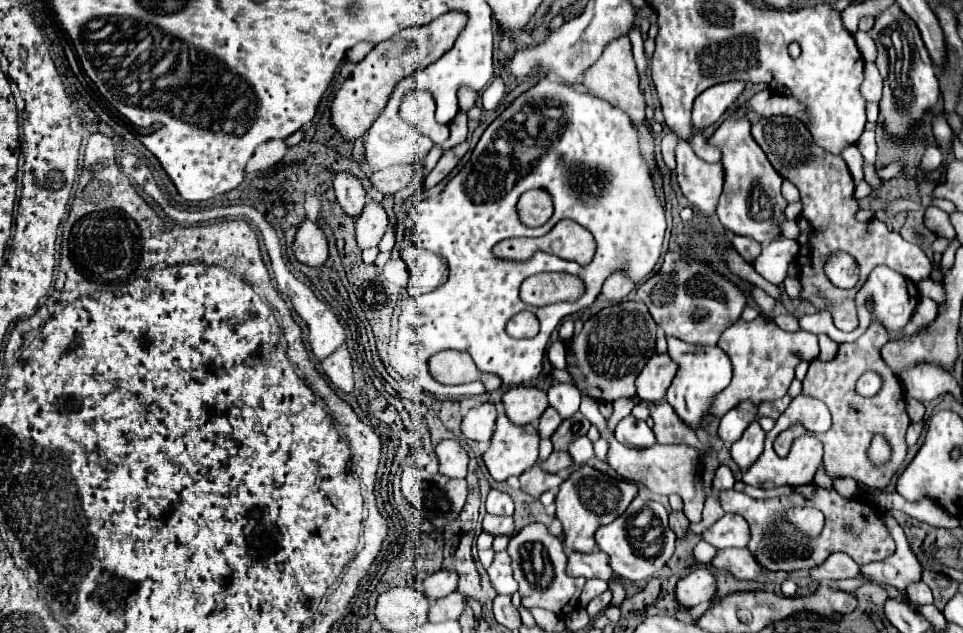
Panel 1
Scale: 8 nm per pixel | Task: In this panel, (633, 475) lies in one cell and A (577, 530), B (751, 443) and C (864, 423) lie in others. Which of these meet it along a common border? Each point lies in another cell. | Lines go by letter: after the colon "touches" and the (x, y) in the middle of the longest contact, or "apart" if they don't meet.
A: touches (627, 480)
B: apart
C: apart

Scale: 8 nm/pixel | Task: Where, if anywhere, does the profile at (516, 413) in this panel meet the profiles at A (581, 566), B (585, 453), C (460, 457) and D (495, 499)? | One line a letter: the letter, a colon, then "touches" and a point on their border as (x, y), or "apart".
A: apart
B: apart
C: apart
D: apart

